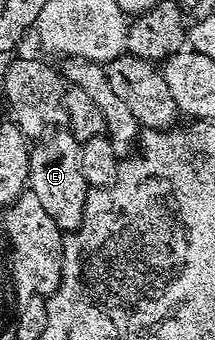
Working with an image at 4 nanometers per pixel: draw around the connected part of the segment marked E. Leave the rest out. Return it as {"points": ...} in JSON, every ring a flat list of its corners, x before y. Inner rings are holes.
{"points":[[57,130,52,133,49,144,37,142,30,147,30,166,28,191,39,198,43,210,55,218,55,222,61,228,62,233,68,234,76,231,81,225,85,203,91,191,90,184,85,181,85,175,81,169,81,149,78,140,68,130]]}

